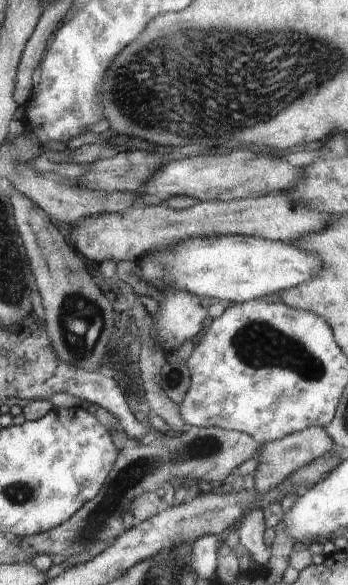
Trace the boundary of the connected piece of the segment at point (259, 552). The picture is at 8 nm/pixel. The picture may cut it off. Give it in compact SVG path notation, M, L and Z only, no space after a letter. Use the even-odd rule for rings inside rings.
M254 509L246 513L235 529L240 538L241 549L250 552L252 559L261 568L267 567L272 554L270 546L263 541L263 532L266 527L261 510Z

